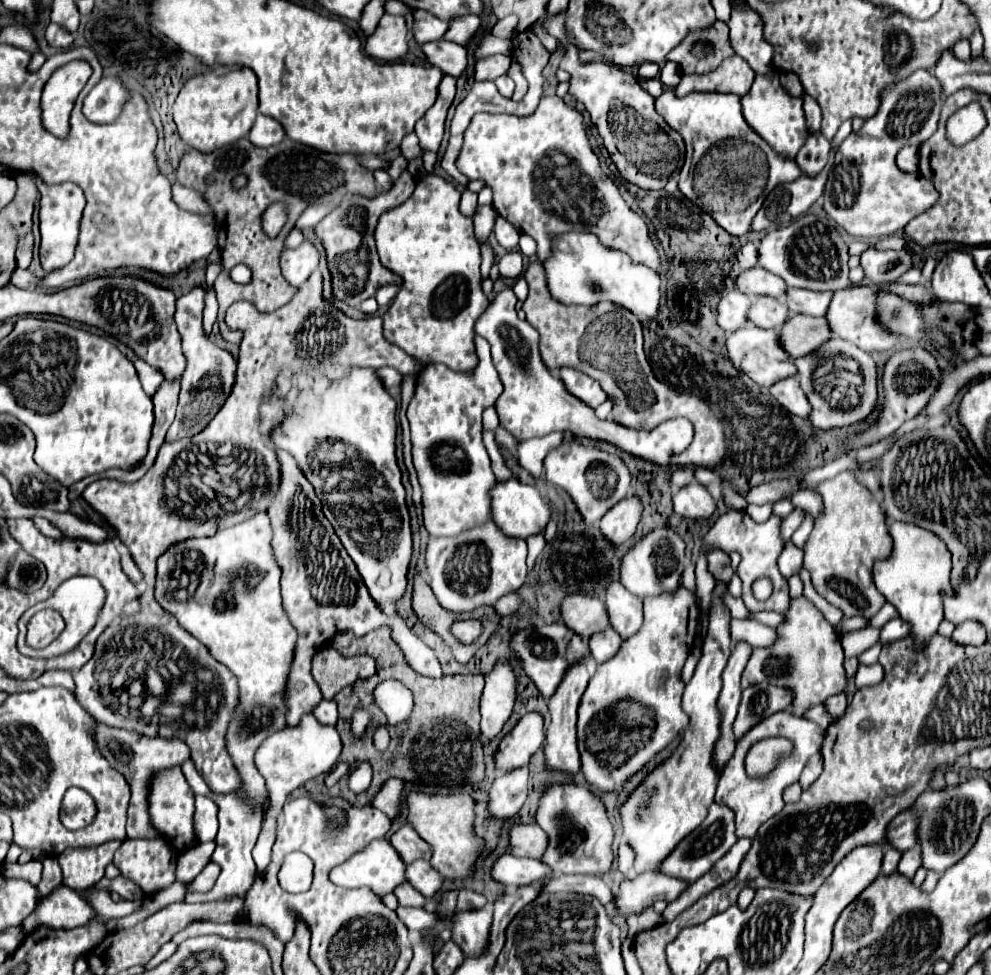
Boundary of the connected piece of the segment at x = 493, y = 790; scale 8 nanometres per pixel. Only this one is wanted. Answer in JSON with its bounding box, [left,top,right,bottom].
[488,768,528,818]

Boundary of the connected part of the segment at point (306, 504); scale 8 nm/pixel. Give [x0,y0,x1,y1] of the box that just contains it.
[268,450,442,726]

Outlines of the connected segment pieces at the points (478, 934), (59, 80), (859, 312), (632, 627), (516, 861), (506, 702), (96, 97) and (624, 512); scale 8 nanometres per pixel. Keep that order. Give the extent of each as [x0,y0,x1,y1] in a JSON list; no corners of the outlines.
[[452,908,492,954],[41,60,82,138],[826,288,902,352],[606,582,642,638],[490,852,552,886],[480,660,516,738],[84,78,128,122],[600,498,642,546]]

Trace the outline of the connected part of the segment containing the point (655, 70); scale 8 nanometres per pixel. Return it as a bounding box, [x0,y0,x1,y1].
[638,61,660,79]

